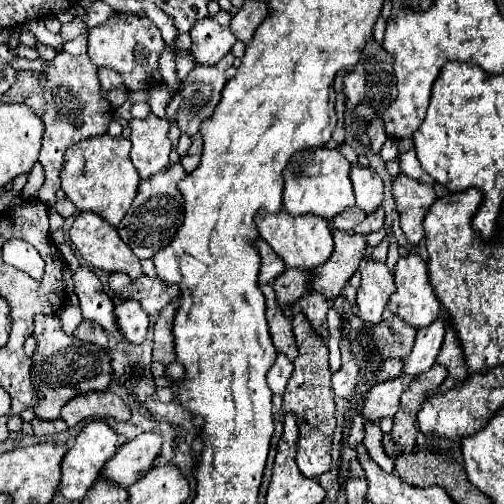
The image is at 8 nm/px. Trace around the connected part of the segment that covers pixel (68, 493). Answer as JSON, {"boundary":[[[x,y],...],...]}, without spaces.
{"boundary":[[[94,420],[88,422],[82,432],[76,436],[76,442],[72,448],[68,448],[66,456],[62,458],[62,480],[58,484],[58,492],[68,498],[68,500],[82,500],[84,494],[88,492],[88,488],[96,482],[102,466],[106,460],[110,460],[114,456],[114,452],[118,450],[118,436],[116,432],[102,420]]]}

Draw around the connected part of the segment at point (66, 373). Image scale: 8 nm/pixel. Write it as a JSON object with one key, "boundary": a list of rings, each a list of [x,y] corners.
{"boundary":[[[36,316],[34,338],[38,340],[38,346],[32,356],[32,378],[40,398],[38,406],[34,408],[38,418],[56,420],[60,418],[60,408],[74,396],[108,388],[112,380],[110,356],[96,344],[86,344],[74,336],[66,336],[58,316]]]}

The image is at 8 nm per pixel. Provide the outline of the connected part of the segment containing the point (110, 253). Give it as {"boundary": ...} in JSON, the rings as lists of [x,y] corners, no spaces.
{"boundary":[[[80,212],[70,228],[70,240],[76,246],[76,250],[80,252],[80,256],[86,262],[90,262],[92,266],[96,266],[100,270],[108,270],[108,272],[124,272],[132,280],[142,276],[140,260],[134,256],[134,252],[128,248],[128,244],[118,236],[116,228],[110,226],[108,222],[104,222],[100,216],[96,216],[92,212]]]}

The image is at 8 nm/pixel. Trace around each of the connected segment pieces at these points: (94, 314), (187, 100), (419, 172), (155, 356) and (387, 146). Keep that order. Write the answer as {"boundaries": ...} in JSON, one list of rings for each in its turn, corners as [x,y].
{"boundaries":[[[[80,266],[74,272],[74,292],[80,298],[80,308],[82,308],[84,318],[102,326],[104,332],[108,336],[114,336],[118,342],[124,340],[118,320],[114,316],[114,304],[108,298],[108,294],[104,294],[100,280],[90,268]]],[[[230,52],[228,56],[224,56],[218,64],[214,66],[204,66],[204,64],[196,64],[196,68],[184,78],[182,82],[182,88],[178,90],[178,94],[170,100],[170,104],[166,106],[166,114],[178,124],[178,128],[182,130],[182,134],[188,134],[188,136],[194,136],[198,132],[198,126],[204,118],[212,116],[218,100],[220,100],[220,92],[226,84],[226,68],[230,68],[234,62],[234,54]]],[[[408,150],[408,152],[402,152],[402,154],[400,154],[400,168],[402,168],[402,172],[404,172],[406,176],[410,176],[410,178],[414,178],[414,180],[418,180],[418,182],[434,184],[432,176],[428,176],[428,174],[422,170],[420,162],[416,160],[414,150]]],[[[170,302],[158,316],[154,324],[154,350],[152,350],[152,360],[162,362],[164,366],[170,366],[176,356],[174,356],[174,338],[172,338],[172,322],[174,322],[174,312],[178,308],[178,302]]],[[[388,138],[388,140],[384,142],[382,150],[380,150],[380,158],[382,158],[384,162],[394,162],[394,160],[396,160],[396,156],[398,156],[398,150],[396,150],[396,140]]]]}

